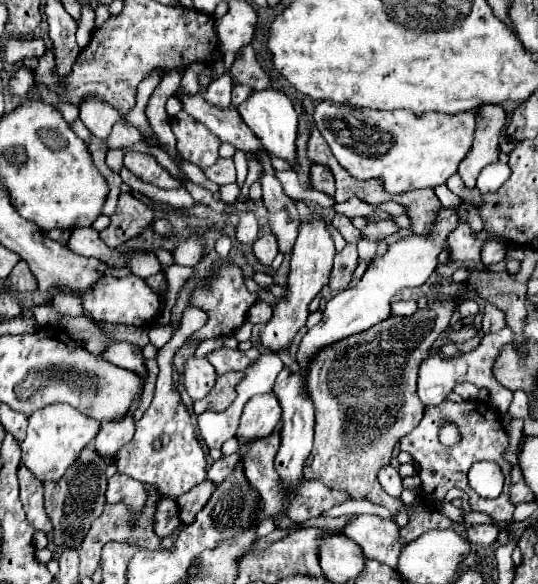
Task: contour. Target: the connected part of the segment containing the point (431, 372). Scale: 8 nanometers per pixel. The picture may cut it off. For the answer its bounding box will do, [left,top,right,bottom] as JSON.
[417,326,513,416]

